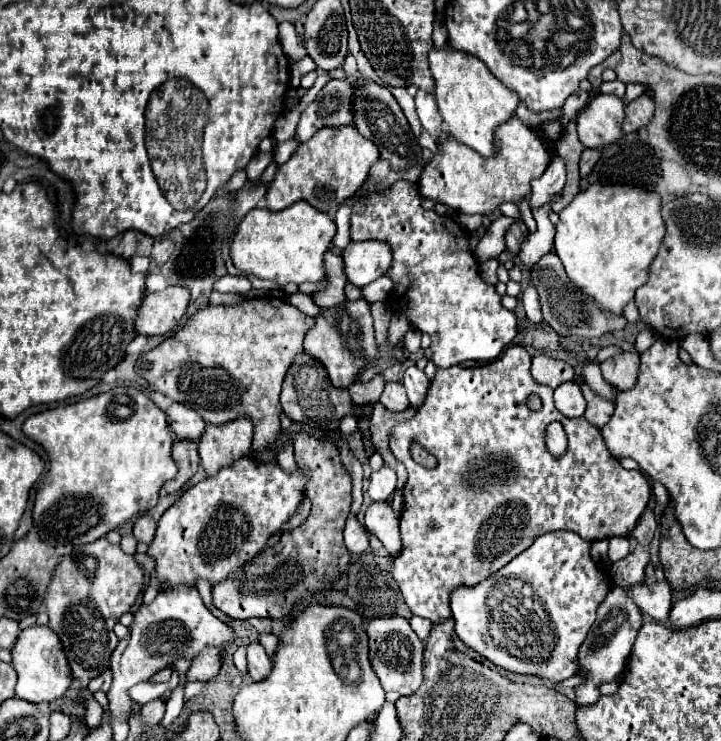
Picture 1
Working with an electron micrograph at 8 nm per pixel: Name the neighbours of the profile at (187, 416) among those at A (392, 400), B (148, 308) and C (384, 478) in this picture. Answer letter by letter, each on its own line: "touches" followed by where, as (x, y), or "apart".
A: apart
B: apart
C: apart

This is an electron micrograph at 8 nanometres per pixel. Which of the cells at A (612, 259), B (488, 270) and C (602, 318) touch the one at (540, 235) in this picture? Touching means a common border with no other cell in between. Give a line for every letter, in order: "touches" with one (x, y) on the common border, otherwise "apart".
A: touches (553, 238)
B: apart
C: touches (540, 258)

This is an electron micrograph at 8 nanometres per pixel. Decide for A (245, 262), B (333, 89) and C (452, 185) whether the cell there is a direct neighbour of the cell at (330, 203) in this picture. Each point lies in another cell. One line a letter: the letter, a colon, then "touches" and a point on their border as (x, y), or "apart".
A: touches (304, 201)
B: touches (322, 128)
C: apart

